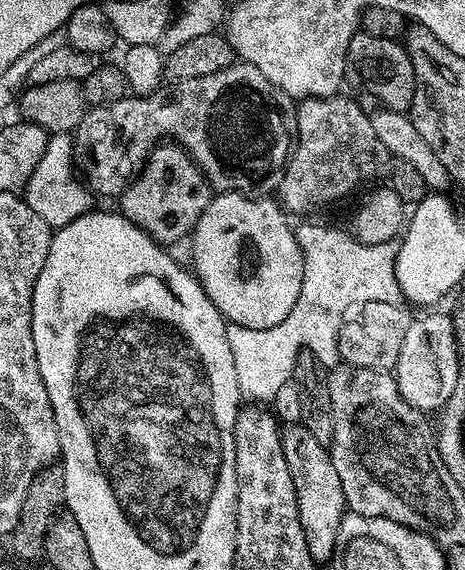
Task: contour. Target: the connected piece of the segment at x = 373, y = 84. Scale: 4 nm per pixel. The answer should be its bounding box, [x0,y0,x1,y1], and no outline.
[345,32,417,111]

